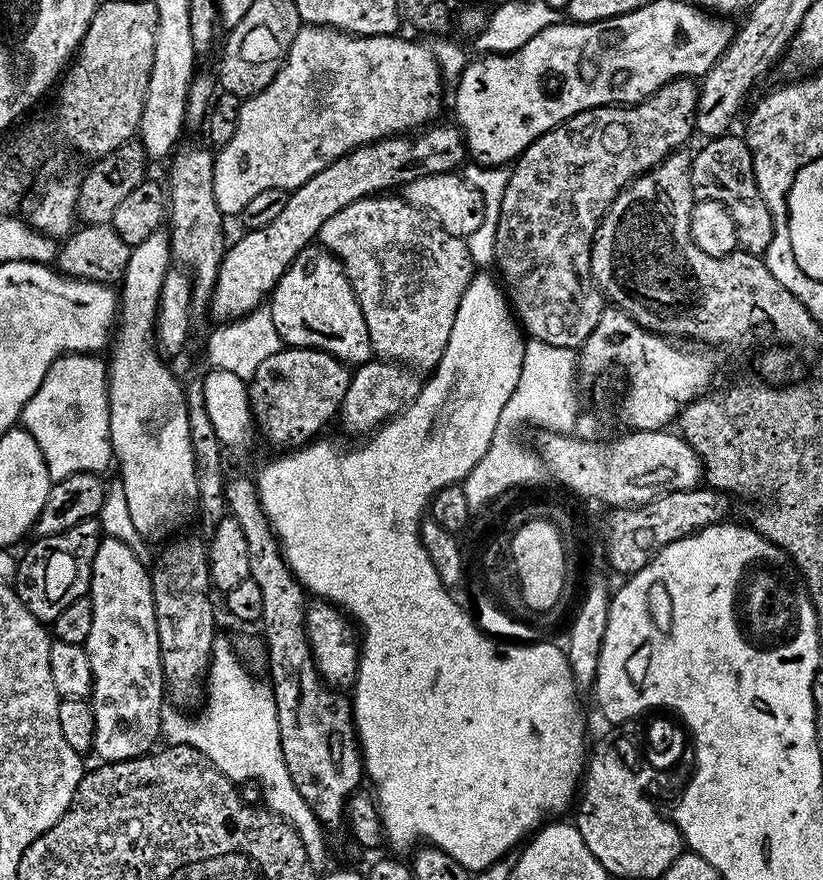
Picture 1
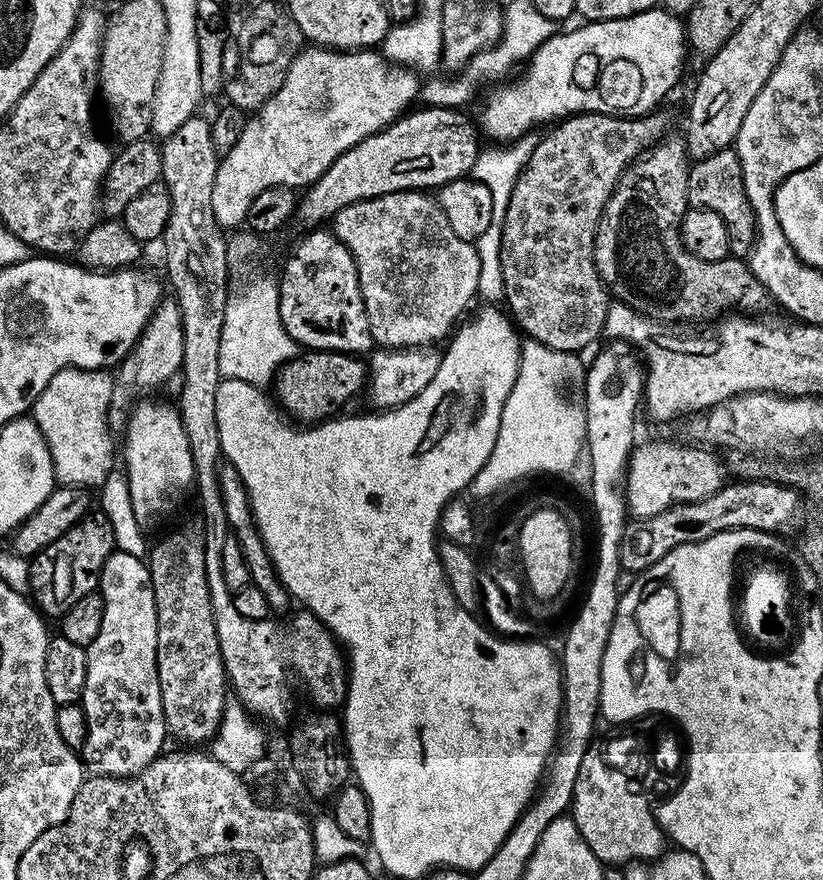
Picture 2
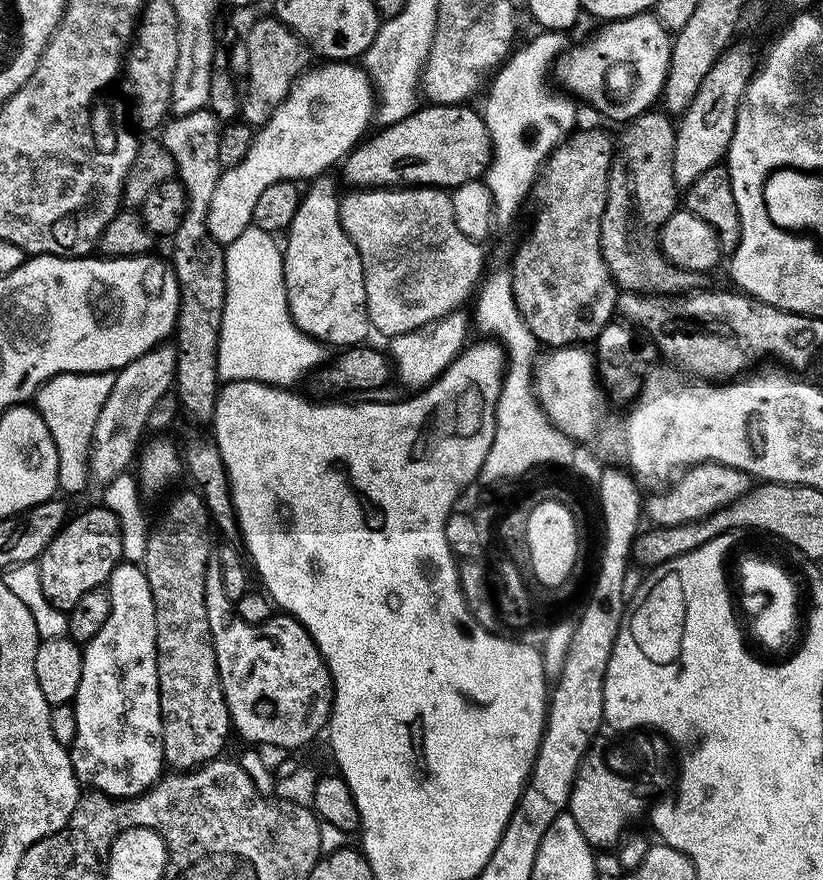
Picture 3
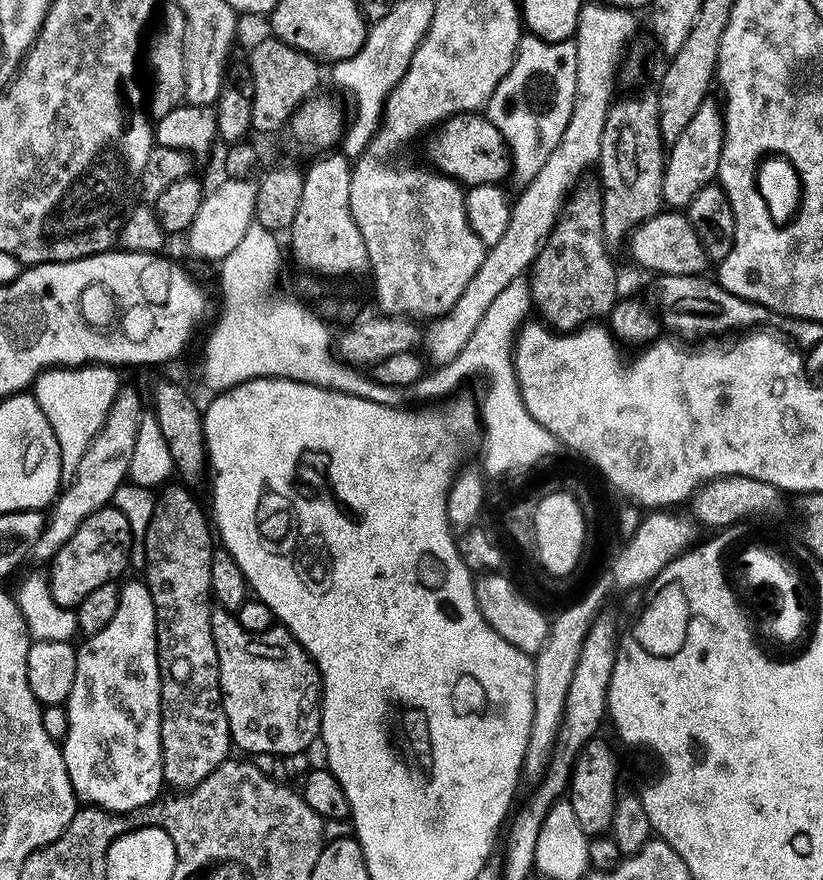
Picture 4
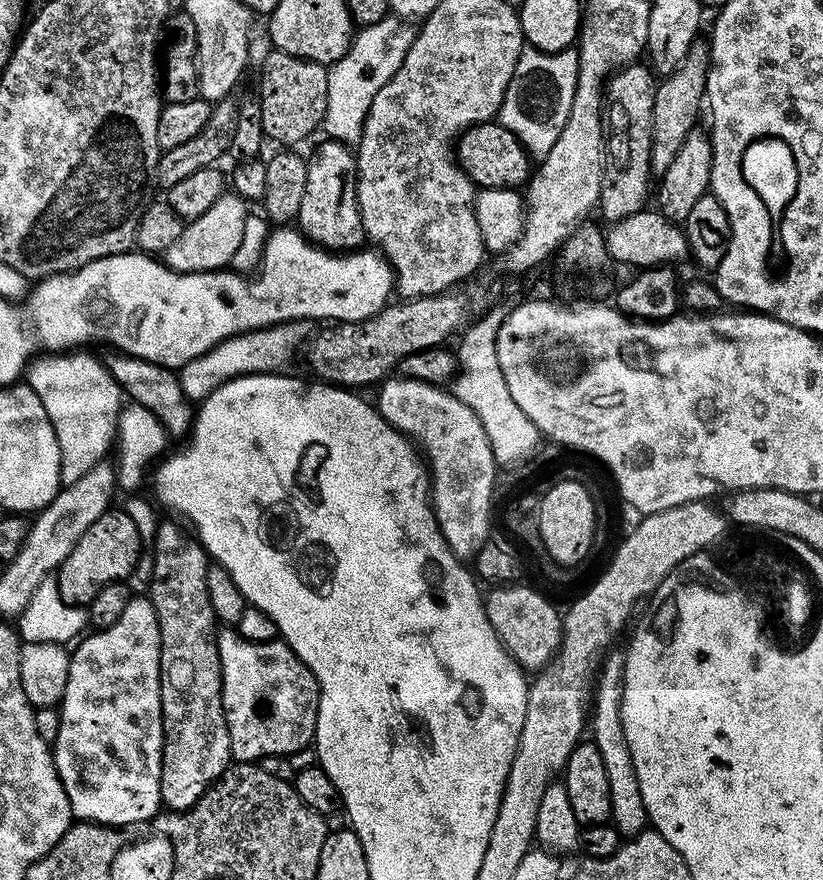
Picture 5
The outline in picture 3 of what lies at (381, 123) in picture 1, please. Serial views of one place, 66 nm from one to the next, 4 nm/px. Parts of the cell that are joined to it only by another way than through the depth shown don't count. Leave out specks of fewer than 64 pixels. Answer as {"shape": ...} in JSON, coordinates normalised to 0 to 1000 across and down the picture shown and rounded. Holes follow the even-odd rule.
{"shape":[[[389,70],[389,74],[375,76],[366,82],[365,88],[356,93],[348,111],[328,130],[323,140],[310,147],[296,178],[283,191],[273,191],[265,202],[265,211],[260,211],[260,225],[255,225],[253,240],[253,260],[255,266],[269,280],[284,274],[301,256],[306,255],[309,233],[312,232],[318,216],[323,211],[333,211],[333,207],[354,205],[356,207],[378,207],[385,200],[392,200],[400,193],[414,185],[418,178],[443,156],[447,140],[454,136],[458,126],[457,107],[452,92],[441,76],[428,70]]]}

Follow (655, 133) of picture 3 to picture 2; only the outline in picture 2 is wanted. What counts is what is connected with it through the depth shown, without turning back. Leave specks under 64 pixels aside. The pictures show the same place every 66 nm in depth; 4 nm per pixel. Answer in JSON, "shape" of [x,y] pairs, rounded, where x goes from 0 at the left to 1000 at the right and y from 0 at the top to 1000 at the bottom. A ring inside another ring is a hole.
{"shape":[[[808,153],[802,163],[787,169],[783,176],[776,177],[769,186],[763,190],[753,200],[753,206],[748,215],[741,220],[736,230],[733,243],[729,244],[729,256],[724,259],[724,274],[722,275],[722,298],[729,313],[729,319],[739,328],[747,340],[761,343],[770,352],[775,352],[783,359],[789,359],[792,364],[806,364],[808,366],[864,366],[883,356],[886,352],[898,352],[904,357],[919,357],[928,344],[934,344],[933,331],[921,320],[921,316],[914,309],[913,303],[903,294],[881,293],[877,295],[853,295],[838,289],[826,269],[826,253],[838,235],[836,231],[836,193],[838,190],[838,178],[835,167],[825,153]]]}

